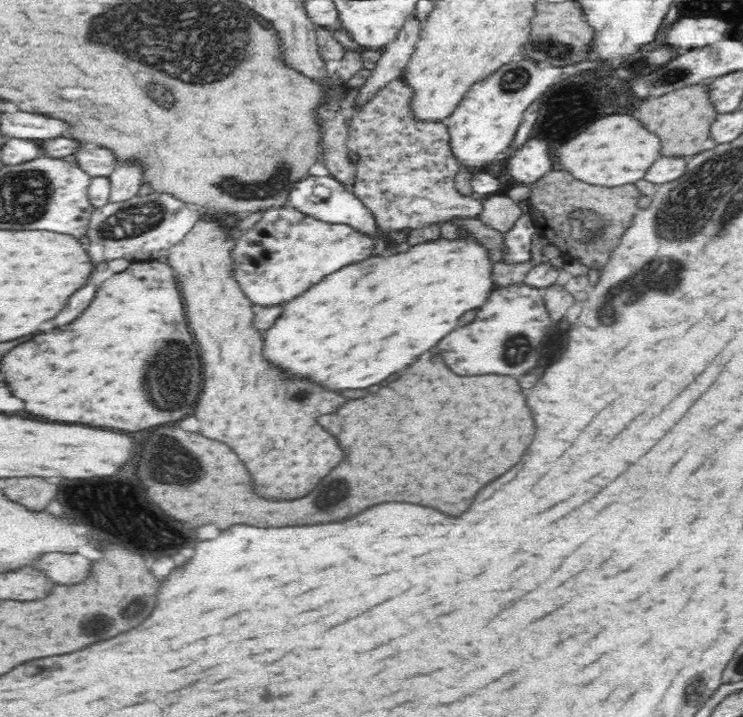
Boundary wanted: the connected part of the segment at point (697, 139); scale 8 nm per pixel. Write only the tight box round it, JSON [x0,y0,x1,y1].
[638,80,717,158]

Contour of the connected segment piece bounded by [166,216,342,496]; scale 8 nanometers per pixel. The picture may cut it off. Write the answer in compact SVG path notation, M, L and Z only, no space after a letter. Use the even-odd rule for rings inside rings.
M202 216L202 220L198 220L178 244L170 246L166 254L168 264L176 272L188 328L200 348L200 358L204 358L204 384L194 406L194 416L200 420L202 436L224 442L238 454L238 458L254 476L258 492L266 492L266 496L302 496L302 492L310 492L310 488L314 488L314 484L318 484L318 480L326 476L326 472L330 472L330 468L334 468L338 460L342 460L342 448L338 440L334 438L334 442L330 442L328 430L318 424L318 412L334 408L334 404L338 404L342 396L338 396L338 392L334 392L332 388L312 382L310 378L300 378L290 370L280 370L276 364L266 360L264 331L254 327L257 306L246 296L240 281L236 279L238 265L232 255L236 244L238 232L234 232L234 224L226 224L222 216ZM302 408L308 412L298 414L298 410Z

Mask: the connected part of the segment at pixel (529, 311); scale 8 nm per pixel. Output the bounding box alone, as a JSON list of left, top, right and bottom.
[436,281,555,376]

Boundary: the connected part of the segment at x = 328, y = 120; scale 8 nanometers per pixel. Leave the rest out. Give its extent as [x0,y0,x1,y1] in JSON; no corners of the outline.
[318,90,356,185]

